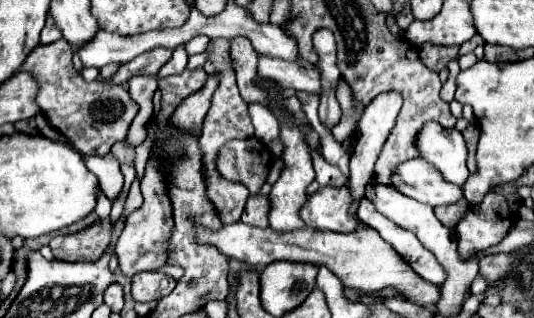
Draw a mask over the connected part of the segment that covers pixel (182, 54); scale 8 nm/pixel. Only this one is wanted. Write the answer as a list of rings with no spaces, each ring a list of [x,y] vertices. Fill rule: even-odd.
[[[181,44],[175,52],[173,52],[173,58],[169,60],[169,64],[165,64],[161,70],[159,70],[159,78],[165,78],[169,74],[181,74],[187,66],[187,60],[189,60],[189,54],[185,50],[185,46]]]

